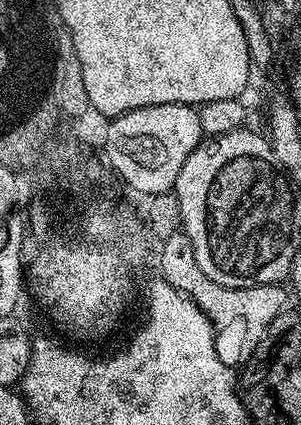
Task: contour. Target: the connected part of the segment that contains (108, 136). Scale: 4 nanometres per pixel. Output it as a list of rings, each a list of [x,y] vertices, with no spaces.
[[[159,104],[130,110],[111,121],[102,136],[102,156],[107,167],[117,172],[144,198],[172,192],[176,179],[186,166],[186,158],[199,146],[204,131],[199,111],[190,104]]]

